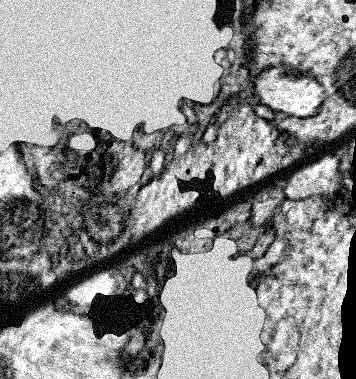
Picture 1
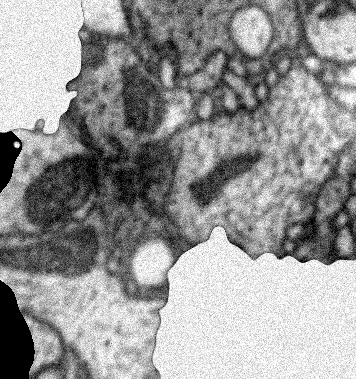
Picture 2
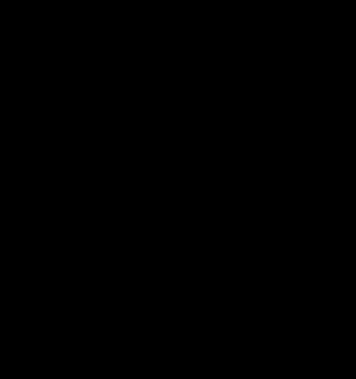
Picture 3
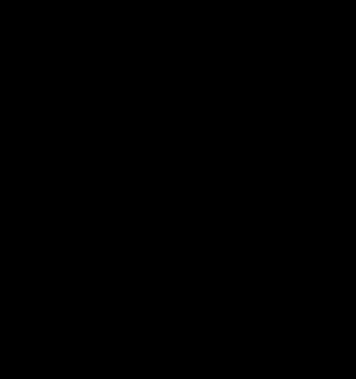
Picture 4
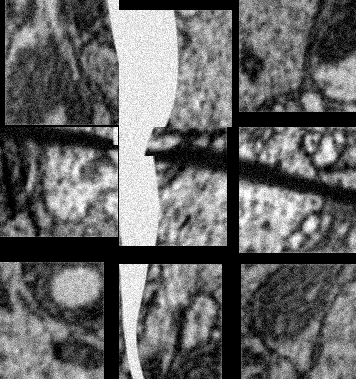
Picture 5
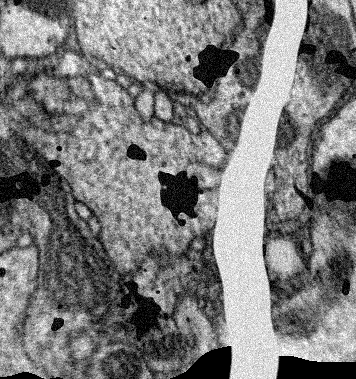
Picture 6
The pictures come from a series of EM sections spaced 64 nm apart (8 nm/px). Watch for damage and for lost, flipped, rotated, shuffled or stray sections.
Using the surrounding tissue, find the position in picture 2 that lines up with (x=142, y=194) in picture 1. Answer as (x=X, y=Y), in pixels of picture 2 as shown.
(x=194, y=133)

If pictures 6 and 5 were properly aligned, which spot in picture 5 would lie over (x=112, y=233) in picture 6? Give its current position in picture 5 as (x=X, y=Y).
(x=270, y=242)

